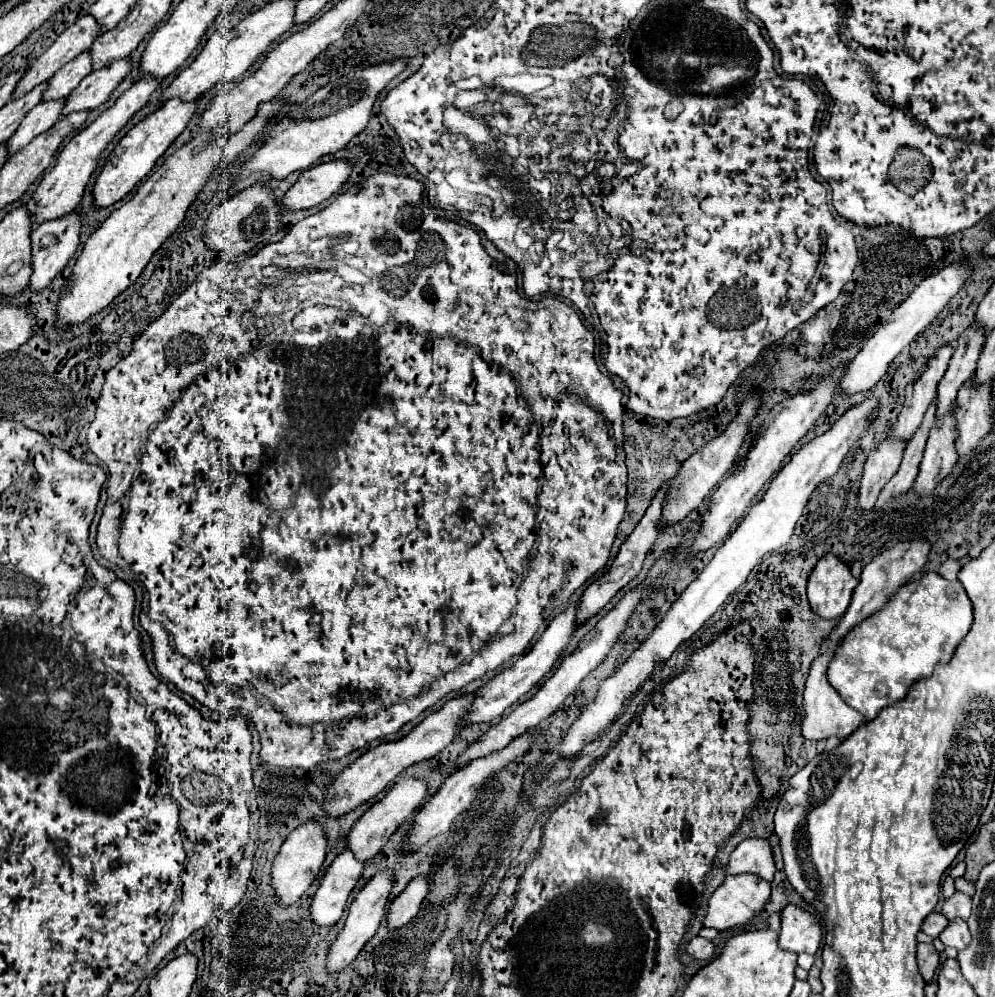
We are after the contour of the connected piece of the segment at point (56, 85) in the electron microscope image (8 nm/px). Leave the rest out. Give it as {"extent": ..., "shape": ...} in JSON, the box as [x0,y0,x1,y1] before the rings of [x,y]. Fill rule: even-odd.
{"extent":[43,50,93,100],"shape":[[[91,50],[81,52],[81,56],[77,56],[77,60],[65,64],[65,68],[61,68],[61,72],[57,72],[57,76],[53,76],[49,80],[49,88],[43,96],[43,100],[53,100],[53,98],[63,98],[69,96],[79,82],[91,74],[93,66],[91,66]]]}

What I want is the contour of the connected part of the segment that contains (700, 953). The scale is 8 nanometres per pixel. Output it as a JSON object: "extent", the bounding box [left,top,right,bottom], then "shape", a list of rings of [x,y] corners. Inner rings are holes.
{"extent":[687,936,715,960],"shape":[[[695,936],[689,944],[687,944],[687,952],[695,958],[701,958],[701,960],[711,960],[713,954],[715,954],[715,944],[711,940],[705,940],[701,936]]]}

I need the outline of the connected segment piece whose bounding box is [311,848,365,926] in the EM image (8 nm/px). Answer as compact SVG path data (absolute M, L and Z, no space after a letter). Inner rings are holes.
M345 848L327 868L311 904L313 922L319 926L337 924L343 916L347 898L363 874L365 862L357 860L355 854Z

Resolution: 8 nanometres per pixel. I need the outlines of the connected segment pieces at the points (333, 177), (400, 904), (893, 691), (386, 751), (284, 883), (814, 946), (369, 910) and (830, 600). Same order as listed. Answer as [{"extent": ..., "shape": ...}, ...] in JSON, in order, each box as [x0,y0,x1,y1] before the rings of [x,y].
[{"extent":[281,160,355,210],"shape":[[[331,160],[311,166],[299,174],[299,180],[287,190],[281,204],[291,210],[313,208],[337,194],[337,190],[349,180],[353,168],[355,160]]]},{"extent":[389,876,431,928],"shape":[[[425,876],[413,878],[407,888],[393,900],[389,908],[389,926],[391,928],[401,928],[405,926],[417,912],[425,896],[429,894],[431,882]]]},{"extent":[829,572,973,720],"shape":[[[927,572],[923,578],[907,582],[881,612],[845,636],[835,652],[835,658],[829,662],[829,682],[847,704],[857,708],[867,720],[873,720],[883,708],[891,706],[893,702],[901,702],[917,680],[929,678],[937,664],[947,664],[957,646],[963,642],[965,634],[971,630],[971,624],[973,608],[961,582],[949,582],[935,572]]]},{"extent":[325,694,475,816],"shape":[[[475,694],[455,696],[455,698],[447,700],[439,710],[431,712],[423,722],[419,722],[405,738],[401,738],[397,742],[383,742],[383,744],[367,750],[349,768],[345,768],[341,774],[335,776],[335,782],[329,786],[329,790],[325,794],[327,814],[329,816],[341,816],[341,814],[351,812],[355,806],[359,806],[365,800],[383,792],[385,786],[395,776],[399,776],[405,768],[443,752],[455,740],[455,736],[465,728],[465,720],[467,720],[465,714],[469,714],[473,700],[475,700]]]},{"extent":[271,820,327,904],"shape":[[[317,820],[303,822],[287,836],[271,868],[271,884],[275,894],[281,898],[281,904],[293,904],[309,890],[311,882],[315,880],[315,876],[323,866],[325,856],[327,856],[327,832]]]},{"extent":[779,906,821,954],"shape":[[[785,906],[781,912],[779,948],[795,954],[815,954],[821,946],[821,924],[817,916],[797,906]]]},{"extent":[327,868,393,972],"shape":[[[385,868],[381,870],[379,874],[375,874],[367,884],[365,888],[357,894],[357,898],[353,900],[353,904],[349,906],[349,916],[347,916],[347,922],[343,926],[343,930],[339,932],[335,944],[331,946],[331,952],[327,956],[327,968],[329,972],[339,972],[341,968],[349,966],[355,956],[359,954],[359,950],[373,938],[373,934],[379,930],[381,926],[381,920],[385,918],[385,908],[387,908],[387,902],[389,902],[389,894],[393,890],[393,870]]]},{"extent":[807,556,859,618],"shape":[[[823,556],[815,564],[807,582],[807,598],[811,610],[821,618],[843,616],[857,584],[859,582],[837,556]]]}]

